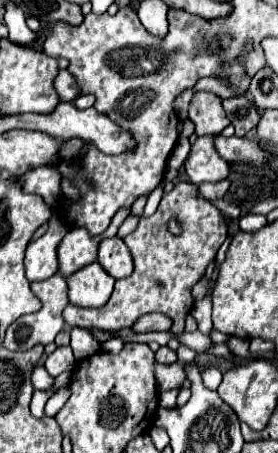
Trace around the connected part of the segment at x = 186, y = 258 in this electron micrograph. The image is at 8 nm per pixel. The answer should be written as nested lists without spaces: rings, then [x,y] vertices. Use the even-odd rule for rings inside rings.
[[[188,181],[176,183],[176,187],[162,197],[158,211],[152,217],[140,217],[138,229],[124,237],[124,243],[134,259],[132,275],[116,281],[110,301],[100,309],[80,309],[76,305],[68,305],[64,309],[66,323],[70,327],[120,331],[132,327],[138,317],[158,311],[174,321],[170,329],[172,333],[182,333],[184,317],[192,309],[190,291],[194,283],[204,277],[206,267],[212,263],[226,237],[228,229],[222,221],[222,213],[210,201],[198,195],[198,187]],[[170,219],[180,225],[182,231],[178,235],[170,233]]]

